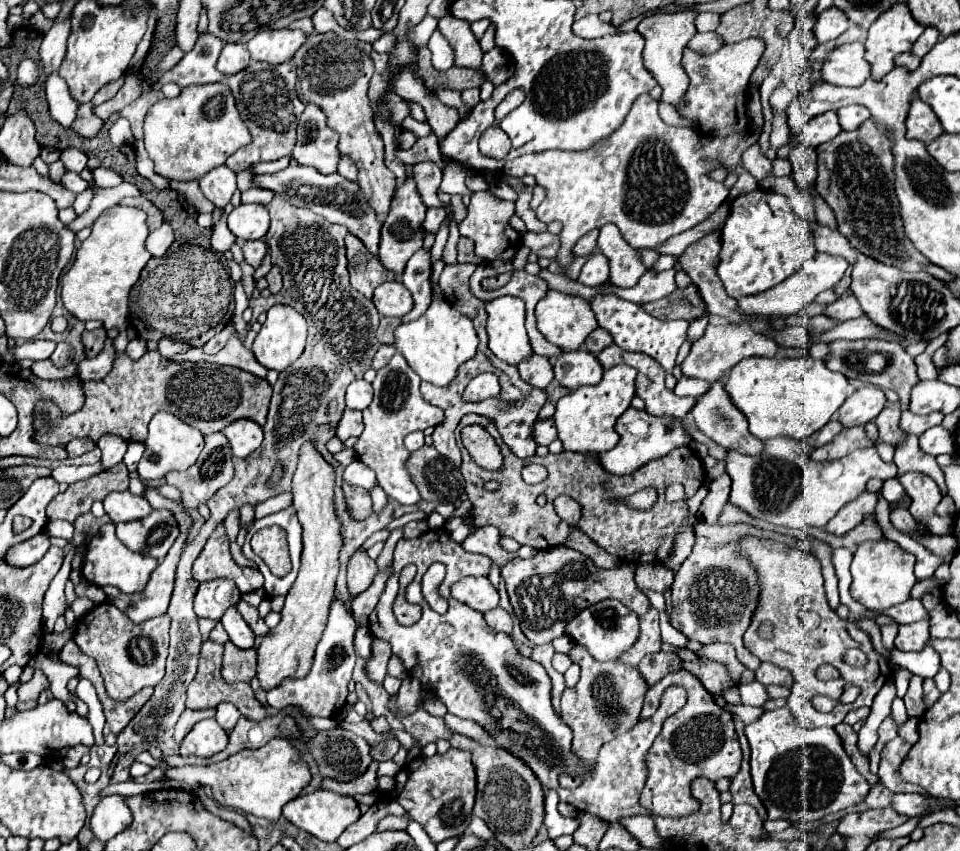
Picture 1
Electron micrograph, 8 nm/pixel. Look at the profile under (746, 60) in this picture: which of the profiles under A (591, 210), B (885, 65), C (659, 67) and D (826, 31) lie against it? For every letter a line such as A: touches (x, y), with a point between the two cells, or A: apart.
A: touches (702, 132)
B: apart
C: touches (687, 77)
D: apart

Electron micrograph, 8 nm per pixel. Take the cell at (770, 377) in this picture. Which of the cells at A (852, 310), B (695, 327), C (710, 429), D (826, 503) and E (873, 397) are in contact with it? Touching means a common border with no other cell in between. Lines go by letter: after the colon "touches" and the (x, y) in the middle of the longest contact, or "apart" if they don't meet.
A: apart
B: apart
C: touches (741, 413)
D: touches (782, 436)
E: touches (841, 404)

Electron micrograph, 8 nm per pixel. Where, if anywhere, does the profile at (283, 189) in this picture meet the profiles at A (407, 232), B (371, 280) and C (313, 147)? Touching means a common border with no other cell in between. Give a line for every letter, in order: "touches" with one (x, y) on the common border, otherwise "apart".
A: touches (380, 238)
B: touches (364, 244)
C: touches (317, 169)

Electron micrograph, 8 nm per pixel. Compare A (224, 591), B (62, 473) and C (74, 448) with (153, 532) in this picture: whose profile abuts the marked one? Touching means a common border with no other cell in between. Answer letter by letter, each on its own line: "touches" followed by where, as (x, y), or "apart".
A: apart
B: apart
C: apart

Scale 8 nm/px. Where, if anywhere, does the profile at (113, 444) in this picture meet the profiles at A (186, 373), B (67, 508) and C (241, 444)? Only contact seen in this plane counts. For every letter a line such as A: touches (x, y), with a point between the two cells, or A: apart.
A: touches (113, 434)
B: touches (111, 467)
C: apart

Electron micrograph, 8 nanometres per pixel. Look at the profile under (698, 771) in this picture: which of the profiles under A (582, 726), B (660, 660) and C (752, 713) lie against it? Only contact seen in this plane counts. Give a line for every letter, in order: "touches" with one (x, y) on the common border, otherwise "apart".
A: touches (643, 698)
B: touches (663, 677)
C: touches (728, 711)

